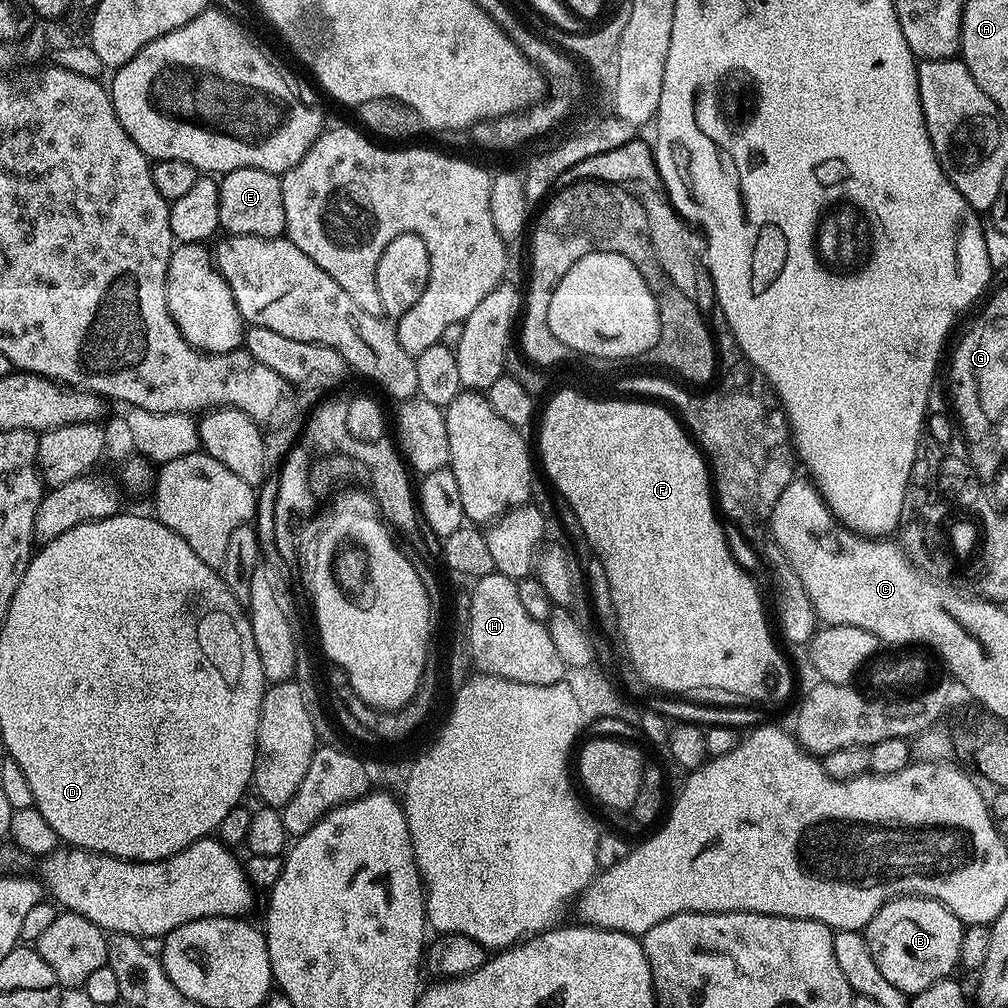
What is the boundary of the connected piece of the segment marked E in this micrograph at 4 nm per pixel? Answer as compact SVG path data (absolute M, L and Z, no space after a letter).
M239 168L219 177L218 214L221 229L229 236L270 236L280 238L286 232L286 206L282 202L281 177L257 168Z

